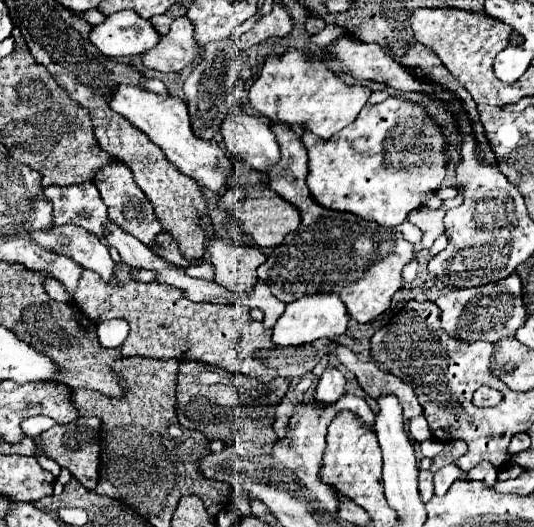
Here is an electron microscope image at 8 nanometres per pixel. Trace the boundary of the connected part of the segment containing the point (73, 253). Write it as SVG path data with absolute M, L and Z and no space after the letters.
M53 225L49 229L31 231L29 237L41 249L55 255L65 255L81 267L95 271L105 283L113 281L115 261L111 259L107 245L103 245L99 239L93 239L93 235L81 231L81 227Z

